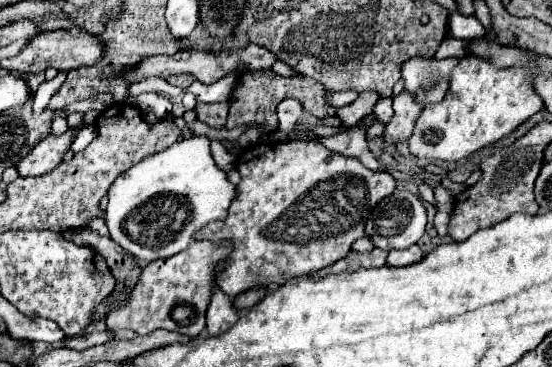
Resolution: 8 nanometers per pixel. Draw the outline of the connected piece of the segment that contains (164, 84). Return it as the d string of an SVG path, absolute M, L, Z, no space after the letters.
M151 77L139 83L130 84L129 86L129 94L133 96L147 92L153 92L157 94L165 93L170 98L175 98L183 93L183 90L179 87L170 85L165 79L161 79L159 77Z

